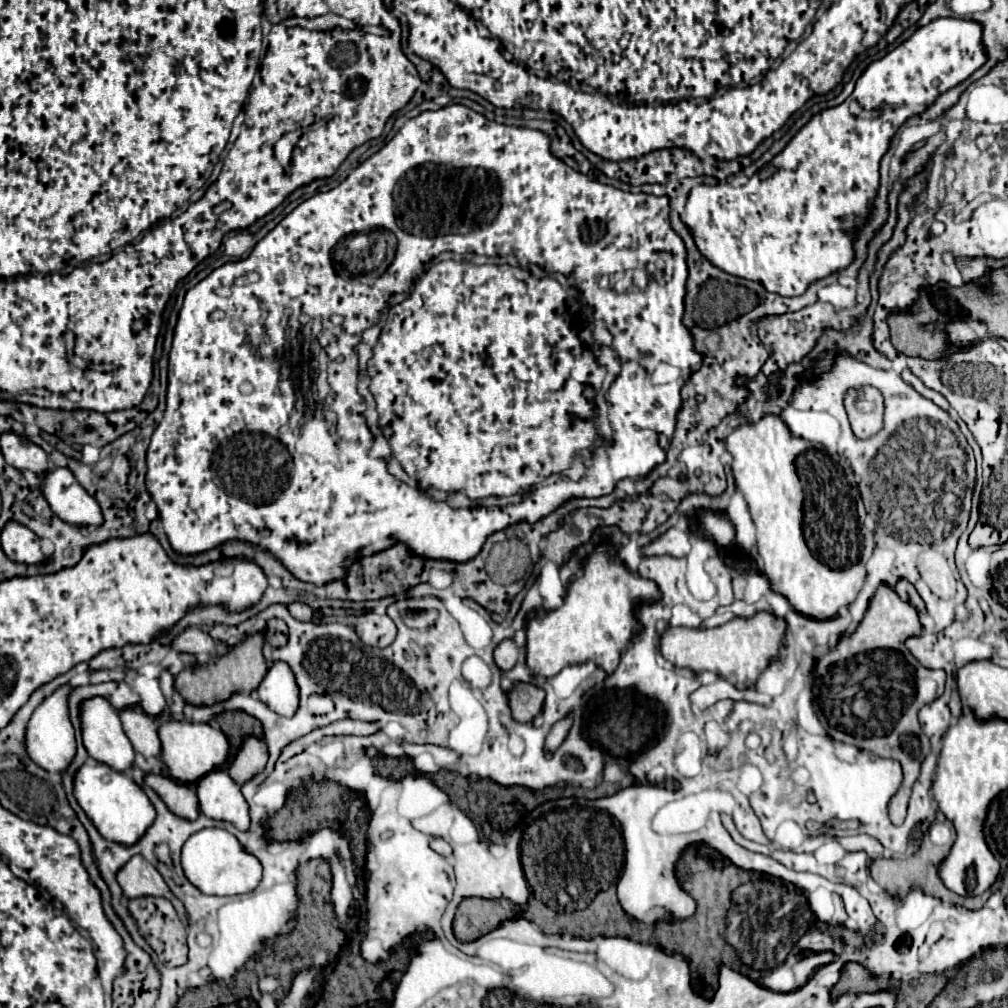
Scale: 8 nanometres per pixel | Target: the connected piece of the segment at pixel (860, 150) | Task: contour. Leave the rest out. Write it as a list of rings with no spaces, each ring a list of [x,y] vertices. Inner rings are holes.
[[[936,18],[932,20],[930,24],[918,28],[906,42],[902,42],[898,48],[894,48],[890,54],[886,54],[884,58],[872,62],[864,74],[860,76],[860,80],[856,82],[856,88],[854,88],[854,102],[860,104],[862,108],[862,116],[856,116],[854,112],[850,112],[850,100],[836,106],[836,108],[828,108],[820,114],[816,114],[794,138],[792,142],[766,166],[762,168],[760,172],[756,172],[746,186],[740,186],[740,188],[732,188],[730,184],[716,184],[716,186],[696,186],[692,188],[690,196],[688,196],[688,202],[686,202],[686,208],[682,212],[682,222],[692,230],[692,236],[696,240],[696,246],[698,250],[714,264],[718,266],[720,270],[732,274],[732,276],[738,276],[738,278],[744,278],[744,280],[756,280],[760,284],[764,284],[764,288],[768,292],[776,292],[776,294],[782,294],[782,296],[800,296],[806,292],[806,288],[816,282],[816,280],[822,280],[838,270],[844,270],[848,268],[852,262],[854,262],[854,240],[856,240],[856,226],[860,228],[862,224],[868,222],[870,214],[872,214],[872,208],[874,208],[874,200],[876,200],[876,194],[878,194],[878,188],[880,188],[880,160],[882,156],[888,152],[890,148],[890,140],[894,138],[896,130],[912,116],[920,116],[928,106],[934,104],[934,100],[944,94],[946,90],[954,88],[956,84],[964,82],[968,76],[972,76],[980,66],[984,66],[986,62],[986,48],[984,48],[984,42],[982,42],[982,24],[980,22],[974,22],[974,20],[964,20],[964,18]]]

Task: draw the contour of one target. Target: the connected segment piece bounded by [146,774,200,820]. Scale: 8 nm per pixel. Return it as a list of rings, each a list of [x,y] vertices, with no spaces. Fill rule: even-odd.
[[[146,774],[146,784],[164,800],[164,804],[170,808],[170,812],[174,812],[186,820],[198,818],[198,814],[200,814],[198,796],[194,794],[192,786],[174,782],[172,778],[158,776],[158,774]]]

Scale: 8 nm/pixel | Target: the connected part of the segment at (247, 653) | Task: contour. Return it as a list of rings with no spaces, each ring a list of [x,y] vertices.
[[[258,632],[246,642],[234,646],[228,654],[224,654],[218,664],[214,666],[196,666],[196,668],[186,668],[182,674],[176,676],[176,690],[178,694],[194,706],[212,706],[216,702],[224,702],[230,698],[230,694],[236,694],[238,690],[242,692],[254,692],[258,688],[258,682],[266,676],[266,660],[262,656],[262,646],[264,646],[264,634]]]

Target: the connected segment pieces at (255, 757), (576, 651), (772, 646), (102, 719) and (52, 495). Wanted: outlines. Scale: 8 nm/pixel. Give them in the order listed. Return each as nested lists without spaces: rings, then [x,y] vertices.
[[[250,736],[244,740],[240,752],[232,760],[228,774],[238,786],[242,786],[248,780],[252,780],[256,774],[260,774],[266,768],[266,762],[268,762],[266,744],[260,738]]]
[[[608,542],[598,546],[584,564],[584,574],[570,582],[564,606],[550,610],[544,616],[530,614],[526,626],[526,664],[536,676],[550,678],[564,666],[596,662],[606,674],[612,674],[620,662],[620,654],[634,634],[642,630],[636,608],[640,604],[654,604],[662,598],[660,588],[652,580],[628,572],[616,564]]]
[[[758,612],[752,618],[732,618],[720,628],[668,628],[662,636],[662,656],[678,666],[692,672],[716,672],[734,684],[738,690],[754,688],[760,672],[778,658],[786,632],[786,622],[768,612]]]
[[[92,698],[92,700],[84,702],[84,708],[82,708],[82,740],[84,740],[84,746],[90,754],[90,758],[94,758],[96,762],[102,762],[102,764],[106,764],[118,772],[126,772],[134,766],[134,748],[122,730],[120,716],[104,698]]]
[[[56,468],[44,478],[44,498],[54,514],[72,526],[102,526],[102,510],[98,502],[78,484],[68,468]]]

